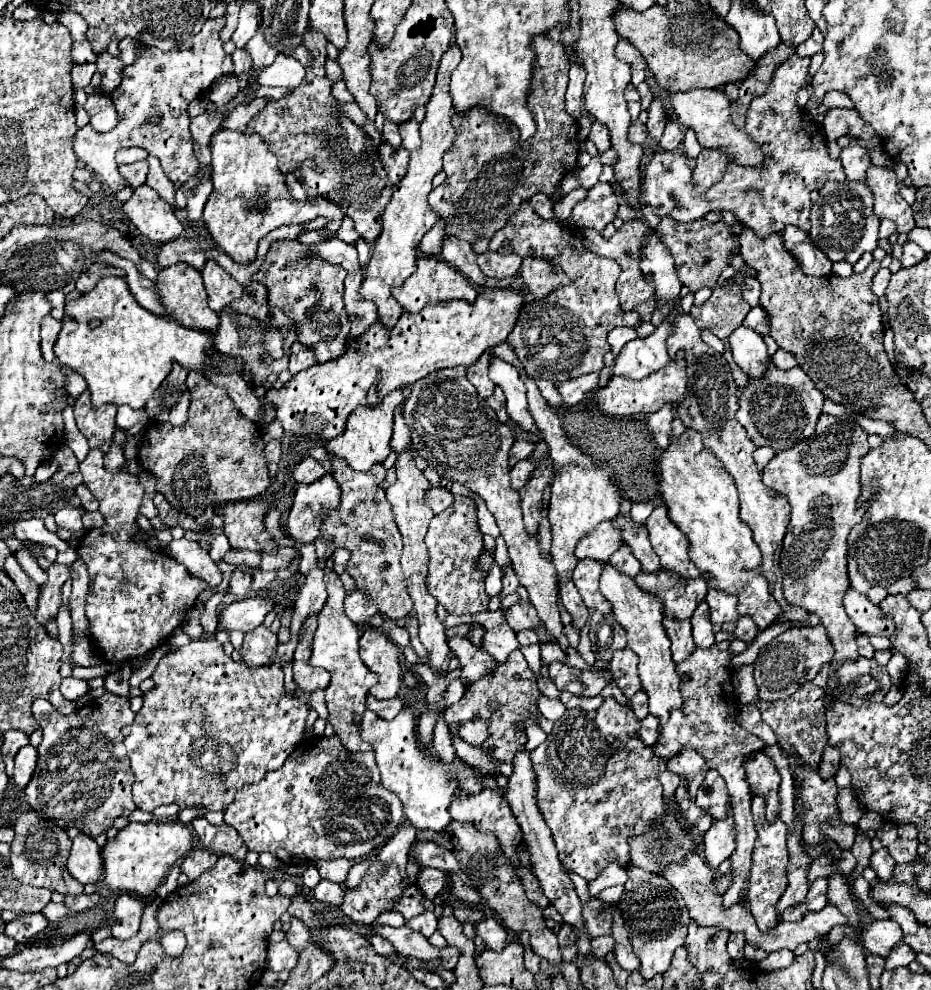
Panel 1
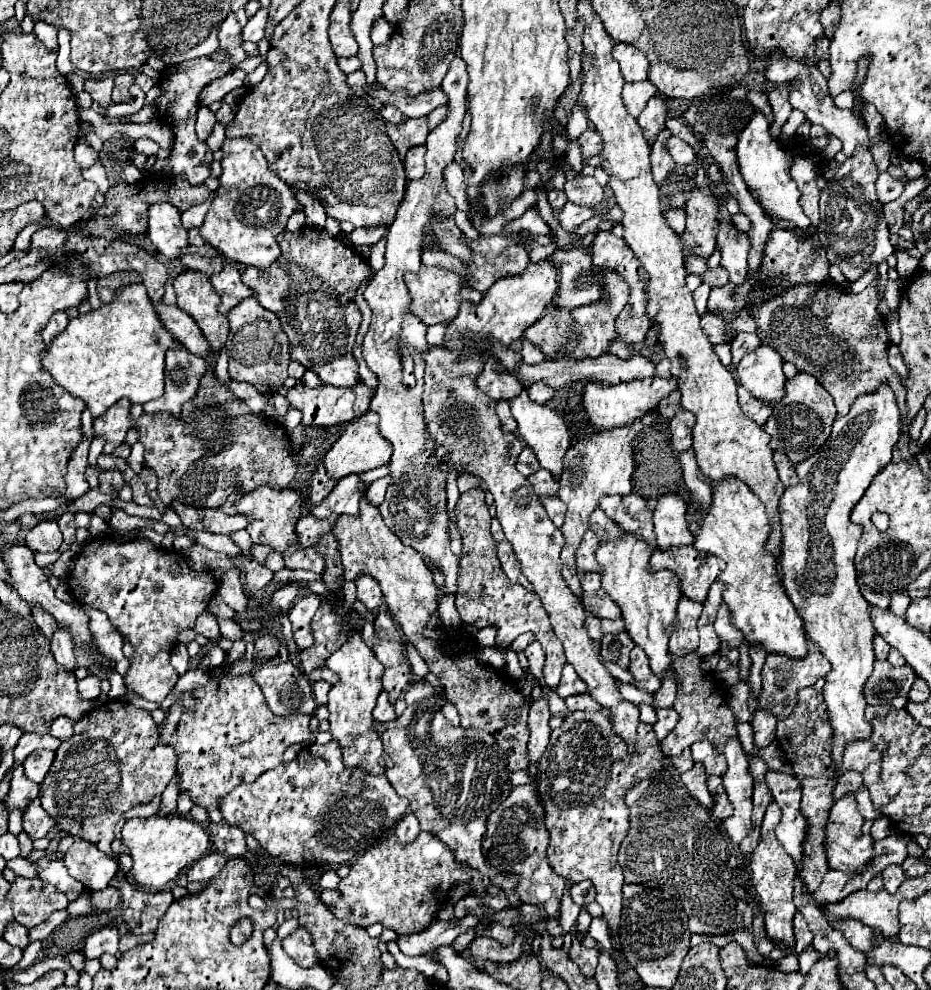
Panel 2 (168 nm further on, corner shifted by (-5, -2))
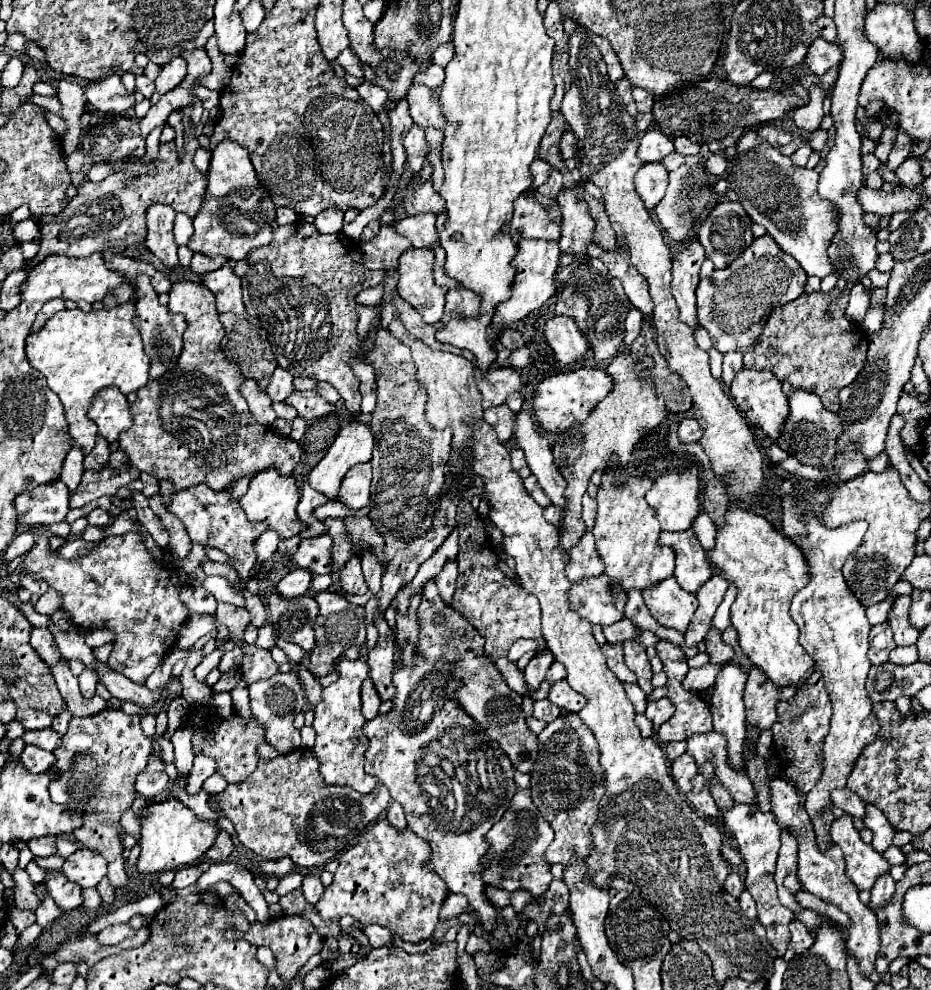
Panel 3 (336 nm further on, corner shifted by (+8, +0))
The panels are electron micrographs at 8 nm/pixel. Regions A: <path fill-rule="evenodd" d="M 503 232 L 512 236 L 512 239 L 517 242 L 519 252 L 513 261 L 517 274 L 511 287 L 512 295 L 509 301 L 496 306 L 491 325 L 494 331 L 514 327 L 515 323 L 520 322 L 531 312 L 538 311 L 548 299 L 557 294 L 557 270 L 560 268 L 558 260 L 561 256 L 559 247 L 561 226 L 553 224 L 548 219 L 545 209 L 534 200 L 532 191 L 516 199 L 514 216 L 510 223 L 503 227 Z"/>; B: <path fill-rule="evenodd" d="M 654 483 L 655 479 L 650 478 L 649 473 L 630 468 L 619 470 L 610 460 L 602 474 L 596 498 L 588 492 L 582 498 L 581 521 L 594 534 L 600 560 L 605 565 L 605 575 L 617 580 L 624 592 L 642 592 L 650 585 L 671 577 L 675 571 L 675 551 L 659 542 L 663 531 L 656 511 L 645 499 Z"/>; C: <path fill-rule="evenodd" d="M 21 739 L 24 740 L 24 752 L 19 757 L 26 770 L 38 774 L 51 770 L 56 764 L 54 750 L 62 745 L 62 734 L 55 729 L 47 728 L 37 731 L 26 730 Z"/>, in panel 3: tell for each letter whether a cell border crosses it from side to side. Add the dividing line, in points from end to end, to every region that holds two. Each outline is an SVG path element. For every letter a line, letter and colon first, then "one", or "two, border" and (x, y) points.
A: two, border (558, 240), (521, 238), (517, 242)
B: two, border (596, 498), (596, 514), (592, 529)
C: two, border (25, 744), (34, 744), (39, 748), (52, 752)

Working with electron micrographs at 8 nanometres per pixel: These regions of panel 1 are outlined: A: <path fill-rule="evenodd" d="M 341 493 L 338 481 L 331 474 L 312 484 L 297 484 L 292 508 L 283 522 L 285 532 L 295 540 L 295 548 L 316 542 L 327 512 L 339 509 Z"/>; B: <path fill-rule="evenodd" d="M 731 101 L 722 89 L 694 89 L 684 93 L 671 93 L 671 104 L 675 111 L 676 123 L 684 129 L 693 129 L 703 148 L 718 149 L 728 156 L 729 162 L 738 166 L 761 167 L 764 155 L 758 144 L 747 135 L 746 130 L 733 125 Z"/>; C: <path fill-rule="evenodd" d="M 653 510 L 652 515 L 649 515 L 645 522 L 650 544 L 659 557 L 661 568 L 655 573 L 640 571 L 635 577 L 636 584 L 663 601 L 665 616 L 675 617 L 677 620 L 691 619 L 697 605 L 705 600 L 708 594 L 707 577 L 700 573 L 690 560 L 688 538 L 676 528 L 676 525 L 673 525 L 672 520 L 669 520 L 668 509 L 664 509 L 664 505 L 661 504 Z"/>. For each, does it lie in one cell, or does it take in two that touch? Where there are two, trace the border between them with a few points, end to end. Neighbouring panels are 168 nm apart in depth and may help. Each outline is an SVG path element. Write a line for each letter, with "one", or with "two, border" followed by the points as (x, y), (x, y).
A: one
B: one
C: two, border (661, 568), (663, 567), (684, 577), (705, 577)

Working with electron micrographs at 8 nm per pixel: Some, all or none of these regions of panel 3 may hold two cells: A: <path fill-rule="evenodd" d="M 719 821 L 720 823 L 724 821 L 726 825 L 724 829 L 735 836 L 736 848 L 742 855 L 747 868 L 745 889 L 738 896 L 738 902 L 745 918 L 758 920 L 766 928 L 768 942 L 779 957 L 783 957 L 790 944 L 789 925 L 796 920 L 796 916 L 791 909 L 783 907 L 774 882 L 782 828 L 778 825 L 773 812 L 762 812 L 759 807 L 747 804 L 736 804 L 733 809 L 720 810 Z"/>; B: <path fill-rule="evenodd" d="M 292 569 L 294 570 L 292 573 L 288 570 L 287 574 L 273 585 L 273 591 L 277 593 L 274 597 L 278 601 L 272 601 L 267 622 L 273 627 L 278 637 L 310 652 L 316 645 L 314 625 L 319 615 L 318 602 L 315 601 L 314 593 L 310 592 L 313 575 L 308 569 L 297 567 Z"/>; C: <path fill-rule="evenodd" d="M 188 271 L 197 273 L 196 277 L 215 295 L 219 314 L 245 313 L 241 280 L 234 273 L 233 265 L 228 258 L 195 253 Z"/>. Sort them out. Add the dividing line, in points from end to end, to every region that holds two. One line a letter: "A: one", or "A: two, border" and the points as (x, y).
A: two, border (745, 887), (754, 900), (757, 919)
B: two, border (310, 592), (292, 598), (277, 595)
C: two, border (229, 263), (216, 270), (204, 272), (198, 277)

